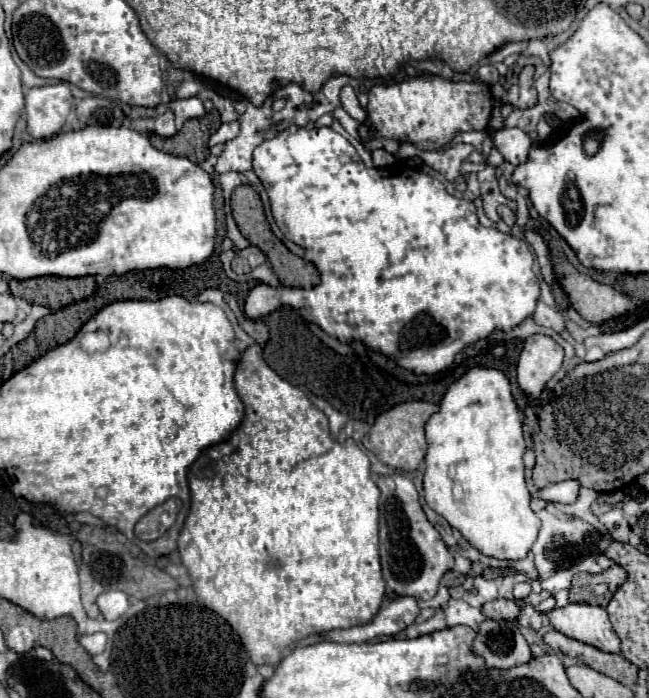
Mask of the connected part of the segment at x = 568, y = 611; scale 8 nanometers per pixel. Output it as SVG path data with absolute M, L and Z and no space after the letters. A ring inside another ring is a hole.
M570 603L548 613L552 627L566 637L588 643L606 653L620 653L620 639L610 625L608 613L600 605Z

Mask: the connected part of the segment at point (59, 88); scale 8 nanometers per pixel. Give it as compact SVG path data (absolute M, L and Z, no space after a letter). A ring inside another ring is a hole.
M58 83L58 85L48 85L48 87L34 87L26 91L26 123L28 123L28 133L34 139L48 139L56 133L60 133L62 125L68 119L68 111L72 111L72 91L68 83Z

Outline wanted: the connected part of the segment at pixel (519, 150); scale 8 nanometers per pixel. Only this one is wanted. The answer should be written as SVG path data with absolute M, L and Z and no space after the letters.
M500 129L492 133L494 147L504 155L504 159L512 165L520 165L528 161L528 153L534 147L534 141L522 129Z

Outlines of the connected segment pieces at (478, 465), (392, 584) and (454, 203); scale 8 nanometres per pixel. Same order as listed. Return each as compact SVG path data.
M472 367L456 379L440 401L438 413L426 421L426 471L424 499L430 509L458 529L472 547L496 559L524 559L536 541L540 519L530 509L530 493L524 481L522 415L514 403L510 379L492 367Z
M394 473L394 491L386 481L380 489L380 561L384 581L396 595L432 599L442 575L454 567L454 557L436 527L426 519L416 487L410 479Z
M288 127L280 133L276 133L272 139L262 141L256 149L254 149L254 171L260 177L260 181L264 183L270 203L272 203L272 215L276 225L280 227L280 231L284 233L284 237L288 237L290 241L294 241L296 245L304 247L306 251L306 259L314 263L314 267L320 273L320 285L312 287L310 291L306 289L292 289L292 287L268 287L268 285L256 285L246 301L246 315L250 319L260 319L262 315L278 309L280 305L292 305L298 310L301 316L316 323L320 329L324 329L330 337L336 337L338 341L350 343L350 341L362 341L366 343L370 349L380 351L382 355L394 359L400 367L414 371L414 373L424 373L424 375L434 375L438 371L444 371L446 367L452 365L454 357L458 351L462 351L466 345L488 337L492 331L502 329L502 331L510 331L512 327L516 327L518 323L522 323L526 317L530 317L536 309L536 301L540 297L540 287L538 287L538 279L532 271L532 253L528 249L528 245L522 239L516 239L508 233L502 233L494 227L482 227L478 223L476 217L476 207L472 201L468 199L458 199L450 193L446 193L444 185L422 173L416 169L406 167L404 163L394 165L394 167L384 167L384 169L368 169L360 155L356 153L356 149L350 145L348 139L344 139L340 133L332 131L330 127L320 127L320 129L304 129L304 127Z

